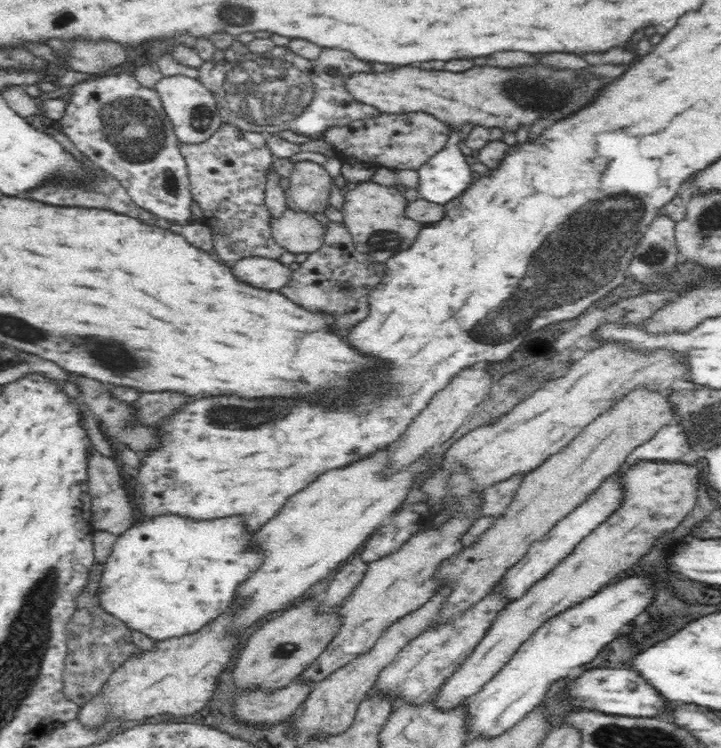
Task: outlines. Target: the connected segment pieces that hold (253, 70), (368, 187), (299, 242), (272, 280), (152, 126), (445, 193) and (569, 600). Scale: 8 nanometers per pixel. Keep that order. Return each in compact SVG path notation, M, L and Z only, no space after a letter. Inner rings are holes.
M274 46L272 50L265 52L263 54L245 52L243 53L243 57L239 57L237 59L228 56L223 60L213 60L213 59L206 60L206 61L203 61L203 63L197 69L199 72L198 79L200 79L200 82L202 82L202 84L205 87L208 87L208 90L211 90L211 92L218 99L218 103L219 103L218 116L220 116L220 118L223 119L223 122L232 123L232 125L239 126L240 129L244 129L245 131L263 132L265 134L276 133L282 127L288 126L293 131L296 131L300 134L316 137L316 136L321 136L321 134L327 128L335 127L335 126L346 126L346 125L349 125L351 122L363 119L364 117L371 117L372 115L377 115L378 113L382 113L382 112L379 112L378 109L373 108L372 106L367 106L357 101L354 102L354 98L349 96L348 91L346 91L345 88L342 86L342 84L340 84L340 76L336 76L336 78L338 78L338 84L336 84L336 78L334 78L334 76L330 76L330 75L326 76L326 74L324 74L324 72L328 70L328 66L332 66L332 72L340 72L340 74L352 74L352 72L368 72L368 70L370 70L370 64L366 64L366 62L362 62L360 58L356 58L354 54L350 54L350 52L346 52L346 50L338 50L338 48L324 48L324 52L322 52L322 54L320 54L320 56L316 58L316 60L306 60L306 58L302 56L298 56L298 54L294 54L292 50L284 47L278 47L278 46ZM314 76L316 76L316 78L322 78L322 76L326 76L326 78L332 78L332 80L334 80L334 86L336 86L336 88L332 88L332 84L330 84L330 86L328 86L328 88L326 88L325 91L324 91L324 88L322 88L322 91L321 91L320 88L318 88L318 86L316 86L316 90L314 91L312 88L312 85L313 85L312 78L314 78Z
M366 181L349 188L344 193L344 203L341 209L343 225L352 235L354 244L366 244L370 240L372 232L396 232L402 238L402 250L406 250L414 242L414 238L422 226L418 222L408 220L406 216L402 218L404 208L406 208L406 200L402 198L400 190Z
M287 206L279 217L271 217L270 228L274 240L294 255L314 253L324 242L325 227L314 214L292 207Z
M248 257L236 261L232 271L250 285L275 291L290 283L293 272L280 260L268 257Z
M107 72L90 76L82 82L72 85L72 94L65 104L65 111L56 127L90 162L102 168L104 173L118 180L126 189L133 204L163 219L165 224L190 224L192 191L188 174L188 163L182 157L180 145L172 120L162 106L159 92L152 87L145 87L130 72Z
M462 126L454 127L446 148L418 169L418 192L424 200L445 205L470 186L476 175L458 146L460 140Z
M648 462L636 466L632 471L626 472L626 476L622 478L622 483L626 487L626 501L620 510L616 510L606 522L602 522L592 534L588 534L582 542L574 548L574 552L570 556L566 556L546 578L542 578L540 582L536 582L535 586L520 600L512 602L503 608L498 616L492 621L492 624L485 632L484 638L476 645L476 648L460 663L460 666L453 670L449 677L440 685L435 692L431 706L439 712L448 712L454 710L458 706L466 705L468 698L478 694L488 682L492 681L500 674L504 666L512 660L520 646L530 638L536 630L544 626L550 618L558 616L574 608L576 604L592 598L605 586L614 582L619 577L626 574L627 570L634 564L638 563L644 554L644 550L650 550L650 546L654 544L654 540L660 537L660 534L676 528L684 517L694 506L696 506L698 492L698 470L690 468L682 462L676 463L654 463Z

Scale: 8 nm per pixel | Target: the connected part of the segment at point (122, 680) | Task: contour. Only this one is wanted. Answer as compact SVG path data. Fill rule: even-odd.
M225 612L198 632L155 641L151 649L141 649L138 654L126 658L112 671L100 687L100 692L78 708L76 722L89 730L102 730L106 724L112 724L112 720L162 722L164 720L160 720L160 716L186 718L198 712L198 708L204 708L206 702L212 700L218 676L230 668L228 664L232 660L232 651L240 640L240 634L229 636L225 632L228 618Z

